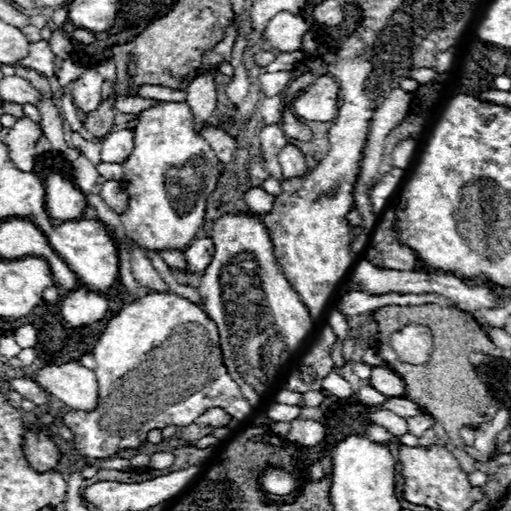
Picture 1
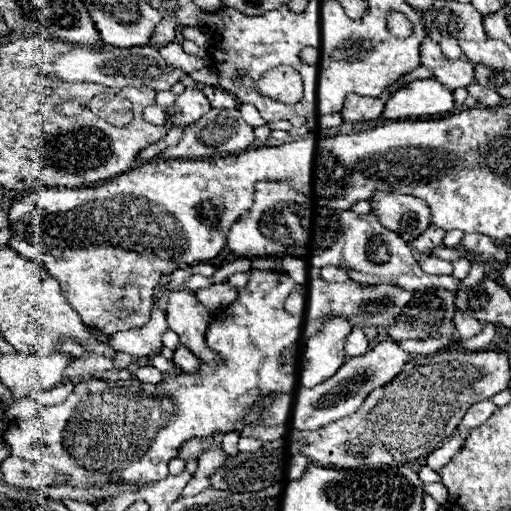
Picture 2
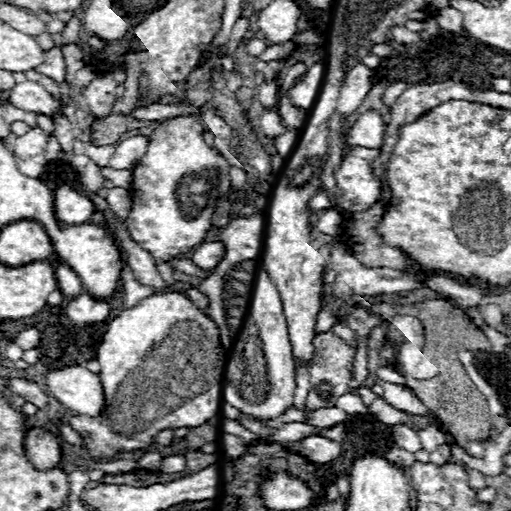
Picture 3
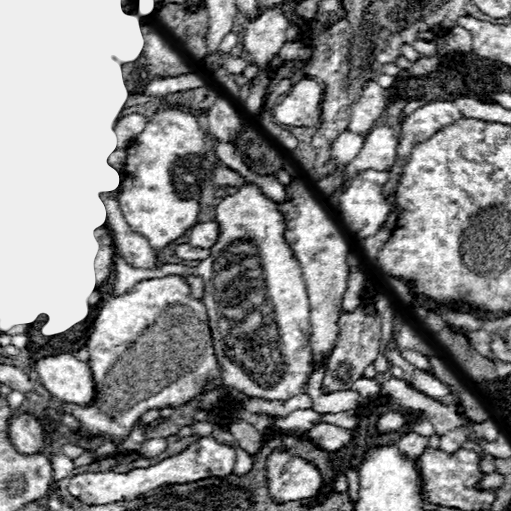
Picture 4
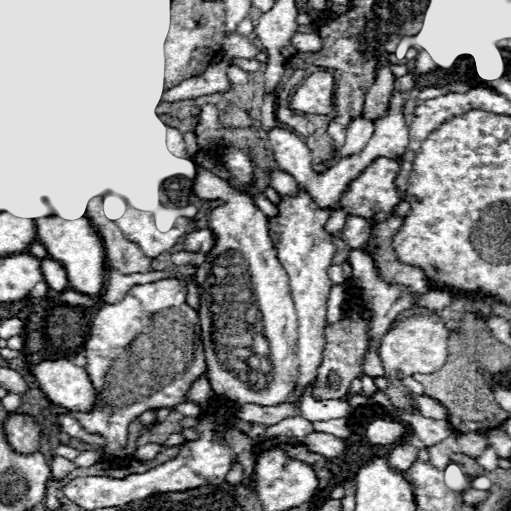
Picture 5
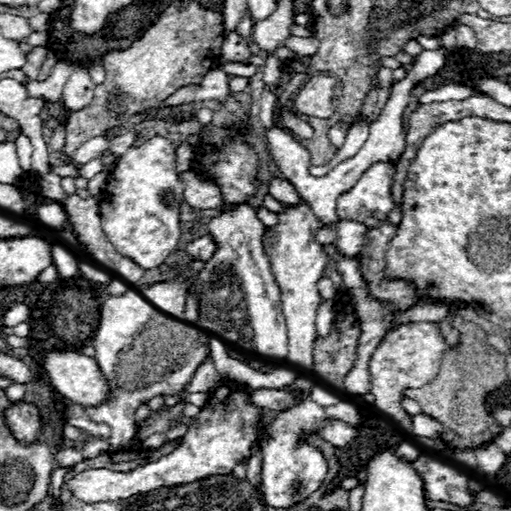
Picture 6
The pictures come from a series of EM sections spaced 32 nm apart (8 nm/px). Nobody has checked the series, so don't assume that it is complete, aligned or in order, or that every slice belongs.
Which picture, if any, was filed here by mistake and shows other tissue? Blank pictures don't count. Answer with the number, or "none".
2

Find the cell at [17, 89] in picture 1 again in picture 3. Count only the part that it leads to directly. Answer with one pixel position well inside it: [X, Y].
[30, 97]

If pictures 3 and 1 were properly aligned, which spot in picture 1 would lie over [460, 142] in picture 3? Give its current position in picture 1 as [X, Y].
[456, 139]

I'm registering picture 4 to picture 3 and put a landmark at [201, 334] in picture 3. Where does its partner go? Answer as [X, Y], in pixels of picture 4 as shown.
[192, 318]

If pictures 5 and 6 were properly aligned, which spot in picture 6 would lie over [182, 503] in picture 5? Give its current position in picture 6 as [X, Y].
[189, 492]

